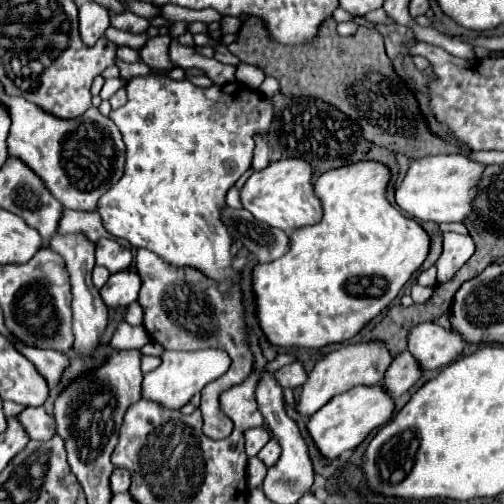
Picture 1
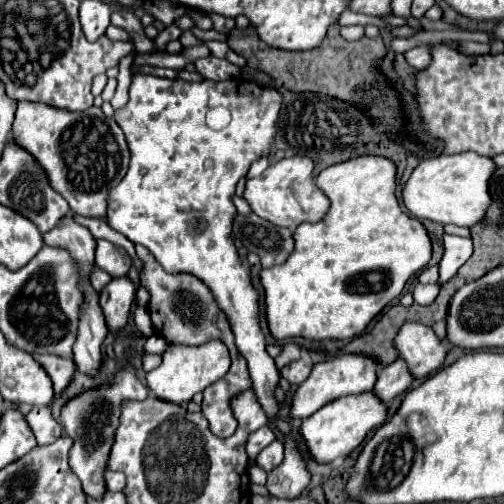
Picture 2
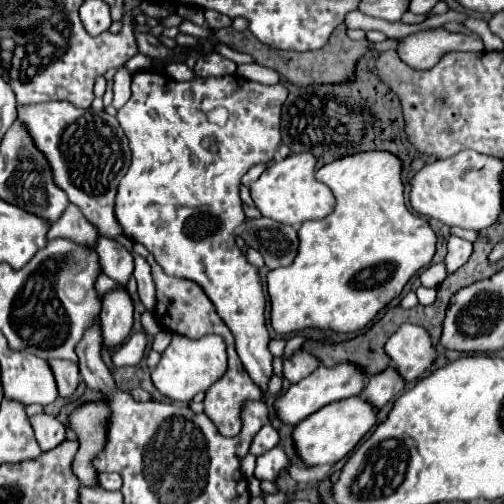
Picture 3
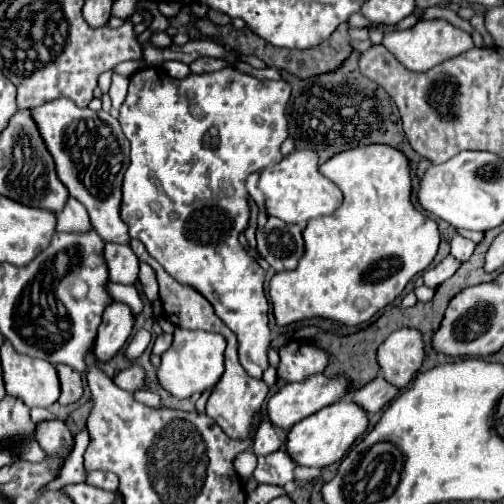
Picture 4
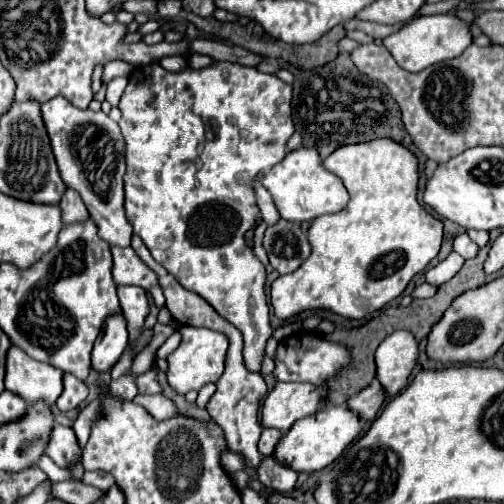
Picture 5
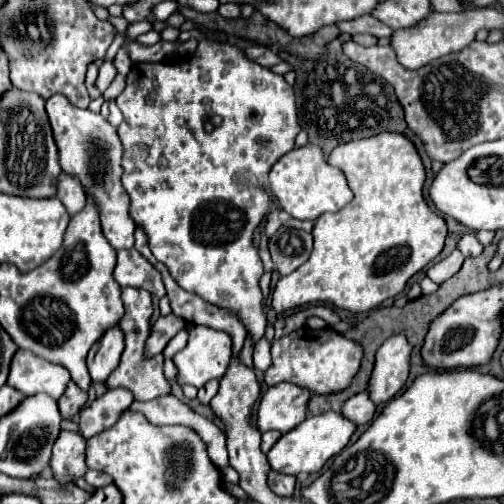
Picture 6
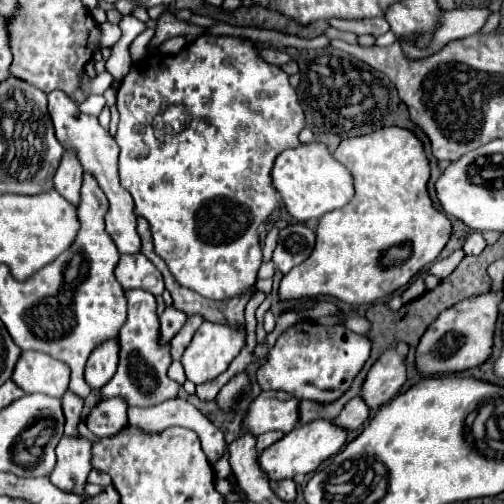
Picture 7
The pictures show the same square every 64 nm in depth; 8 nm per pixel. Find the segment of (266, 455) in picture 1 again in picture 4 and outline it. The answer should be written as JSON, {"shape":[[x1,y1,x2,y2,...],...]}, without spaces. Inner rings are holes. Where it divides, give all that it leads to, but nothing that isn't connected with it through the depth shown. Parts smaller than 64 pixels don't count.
{"shape":[[276,450,272,454,258,458,254,478,258,480,258,484,284,486,286,482,292,482,292,478,294,478,292,468,294,468,292,458,284,450]]}

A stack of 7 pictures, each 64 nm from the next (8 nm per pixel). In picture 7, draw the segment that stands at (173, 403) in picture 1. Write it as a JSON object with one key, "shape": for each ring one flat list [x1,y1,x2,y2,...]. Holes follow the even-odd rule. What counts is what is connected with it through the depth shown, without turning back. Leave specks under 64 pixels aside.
{"shape":[[202,322,202,326,194,334,190,346,184,350,184,354,180,358,180,364,184,366,186,378,190,382,194,382,194,384,204,384,208,380,214,380,222,372,226,372,230,362,242,350,244,338,246,338,244,330,232,330,228,326,220,326,220,324,212,324,212,322]]}

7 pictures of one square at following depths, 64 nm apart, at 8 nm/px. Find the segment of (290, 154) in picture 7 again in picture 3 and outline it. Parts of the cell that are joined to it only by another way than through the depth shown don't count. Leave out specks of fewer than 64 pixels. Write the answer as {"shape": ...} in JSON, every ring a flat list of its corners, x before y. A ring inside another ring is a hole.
{"shape":[[310,152,292,154,280,162,270,164,262,172,262,176,250,184,250,196,254,200,254,206,260,210,262,216,290,226,328,216,336,206,336,198,322,182,316,180,314,172,316,158]]}

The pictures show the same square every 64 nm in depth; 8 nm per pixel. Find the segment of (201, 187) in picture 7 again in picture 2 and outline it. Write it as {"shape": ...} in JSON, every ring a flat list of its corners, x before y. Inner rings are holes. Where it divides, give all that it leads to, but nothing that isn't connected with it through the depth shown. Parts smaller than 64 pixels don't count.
{"shape":[[134,74,132,76,132,84,130,84,130,100,124,108,116,110,114,112,114,120,118,122,118,126,124,130,124,136,126,136,126,142,128,142,128,148,130,148,130,166,128,166,128,172,126,176,122,178,122,182,112,188,112,192,108,194,108,208,106,208,106,224,124,234,132,244,142,244,146,246,154,258,164,266,164,270,176,274,176,272,188,272,188,274,194,274,198,276,212,292,214,292,214,298,216,302,220,304,220,308,226,312,230,324,232,324,232,330,234,330,234,336,236,336,236,346,238,350,242,352,242,356,248,360,248,372,252,376,252,390,260,402,260,406,264,408,266,416,270,420,276,422,276,428,282,432,284,436,284,460,282,464,278,464,272,472,268,472,268,482,266,482,266,490,274,496,274,498,282,498,282,500,294,500,298,498,306,486,310,484,310,472,306,468,306,460,300,452,300,448,296,446,296,442,292,440,292,426,290,422,278,418,278,400,274,398,274,390,278,388,278,382,280,382,280,376,278,376,278,370,274,366,274,360,266,354,266,344,264,344,264,334,260,330,260,324,258,324,258,292,254,290,252,286,252,280,250,280,250,268,248,266,242,266,240,264,240,258,238,258,238,252,234,248,234,242,232,242,232,220,236,216,236,208,232,204,232,196,234,196,234,190,236,190,236,182,248,174,248,166,264,156,264,154,270,154,270,142,274,140,274,132,276,132,276,120,278,120,278,112,280,112,280,104,282,104,282,94,278,90,268,90,268,88,262,88,258,84,252,84,252,82,246,82,242,78,232,78,232,80,226,80,226,82,212,82,212,80,204,80,204,82,186,82,186,80,166,80,166,78,156,78,156,76,144,76,144,74]]}

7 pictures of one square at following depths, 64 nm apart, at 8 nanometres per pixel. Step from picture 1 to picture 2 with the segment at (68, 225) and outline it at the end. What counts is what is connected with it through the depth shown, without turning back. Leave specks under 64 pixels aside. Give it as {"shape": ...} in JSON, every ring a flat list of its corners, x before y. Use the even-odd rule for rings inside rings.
{"shape":[[72,214,74,220,78,220,78,224,84,224,92,236,98,240,98,238,106,238,112,242,112,236,114,236,114,230,108,228,108,224,104,220,98,220,98,218,84,218,84,216,78,216,78,214]]}

